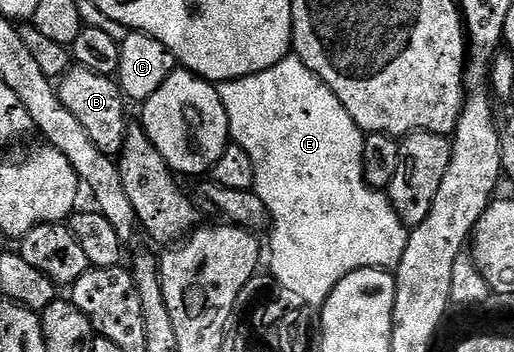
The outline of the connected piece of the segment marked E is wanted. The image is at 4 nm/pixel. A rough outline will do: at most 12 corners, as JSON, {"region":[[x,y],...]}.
{"region":[[298,57],[218,86],[273,281],[318,308],[408,228]]}

